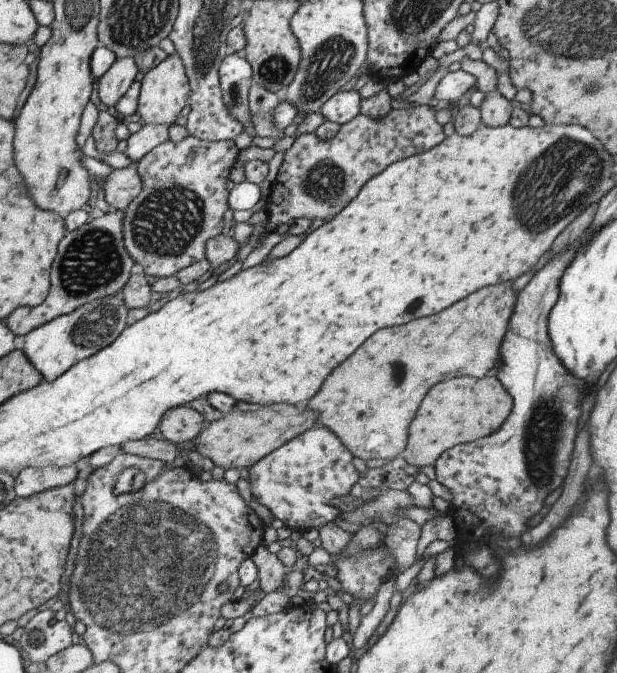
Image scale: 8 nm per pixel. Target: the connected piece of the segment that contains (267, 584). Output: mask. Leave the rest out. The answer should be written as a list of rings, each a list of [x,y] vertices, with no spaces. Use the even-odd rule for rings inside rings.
[[[264,544],[255,548],[255,553],[250,557],[257,566],[259,587],[265,593],[278,590],[279,586],[285,585],[287,574],[284,564],[278,560],[274,553],[270,553]]]

